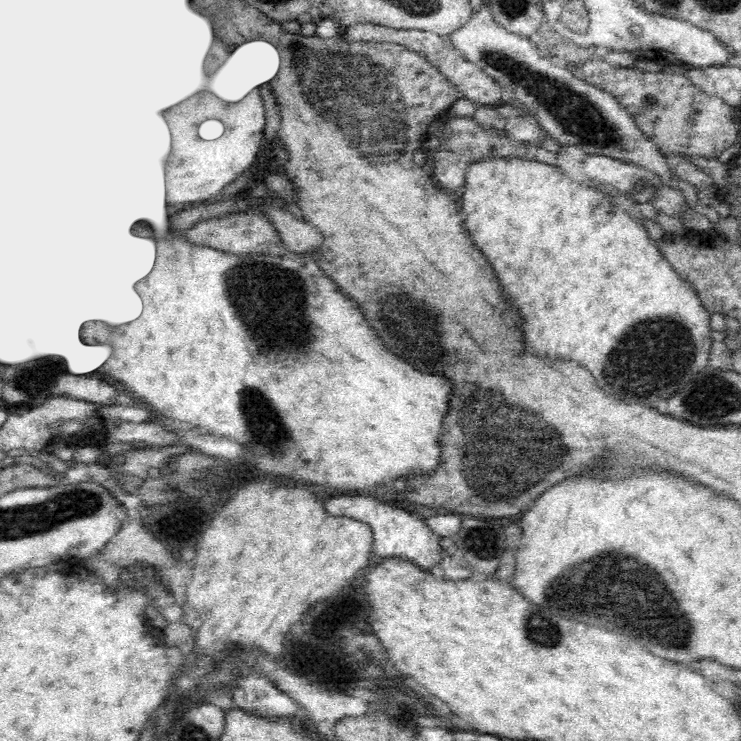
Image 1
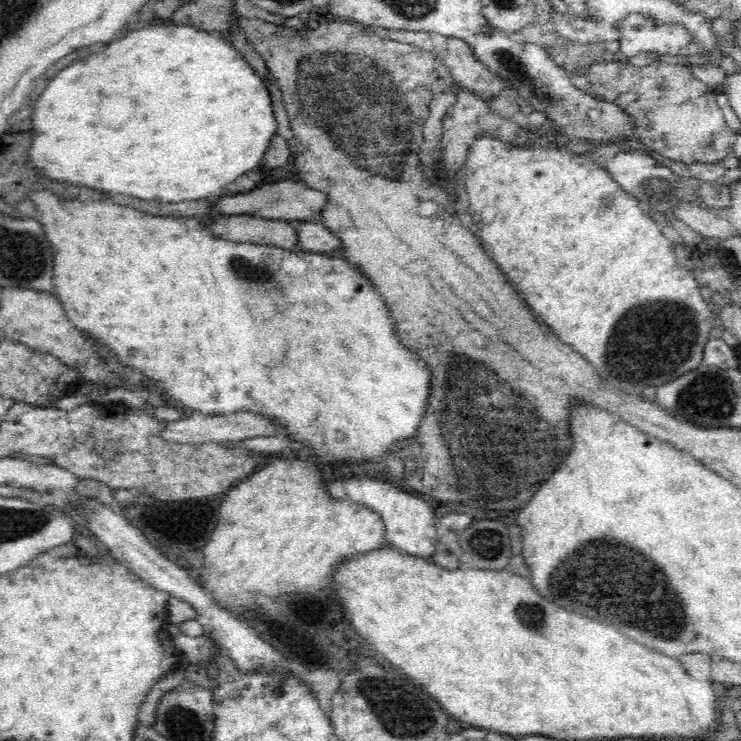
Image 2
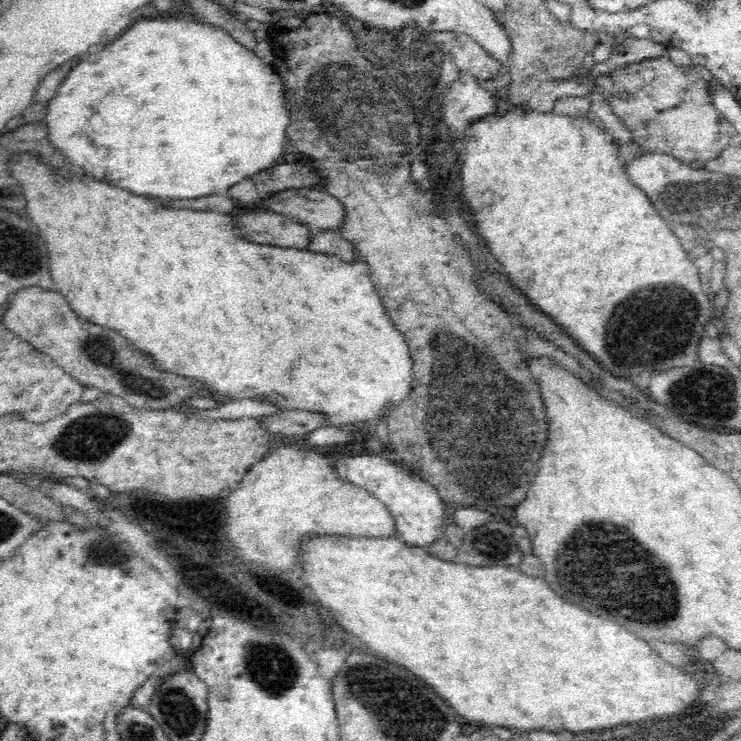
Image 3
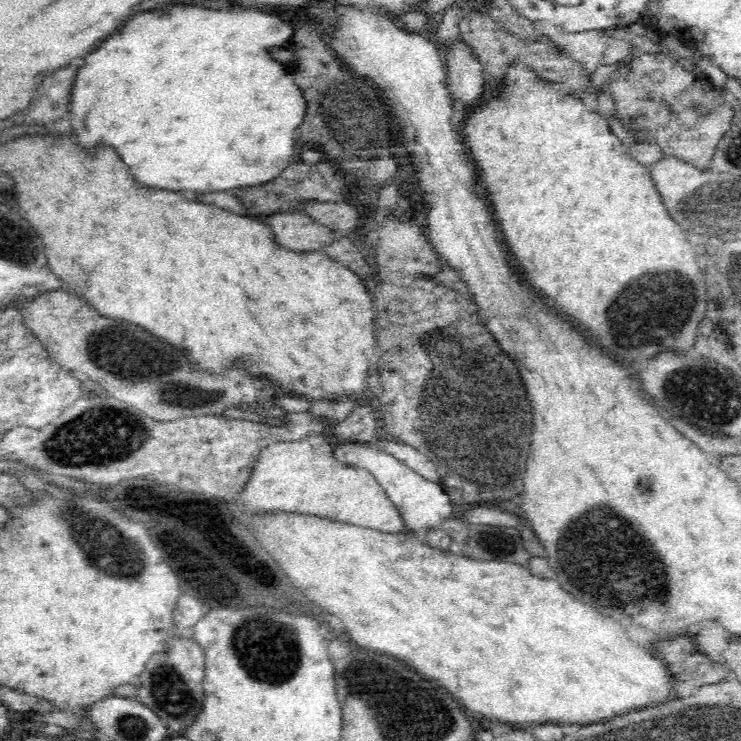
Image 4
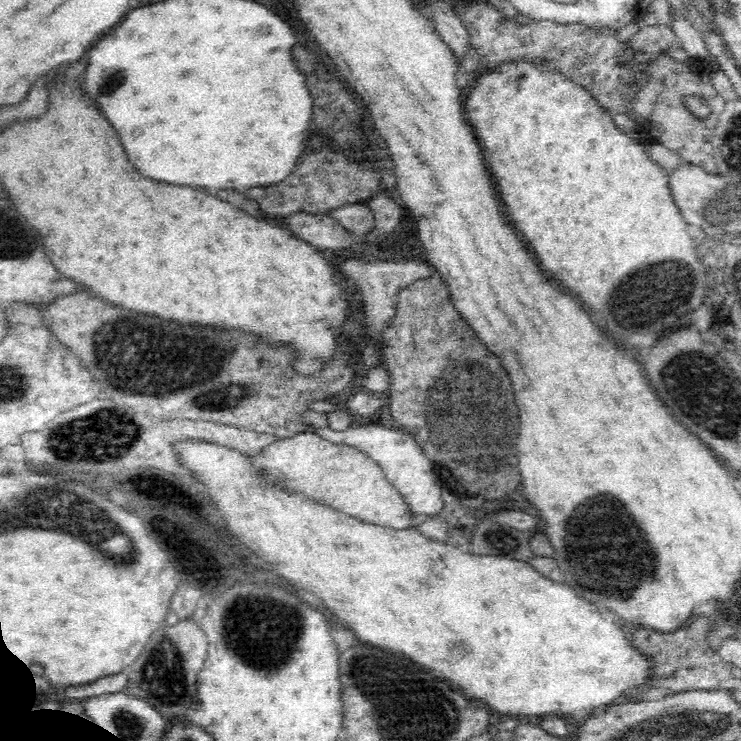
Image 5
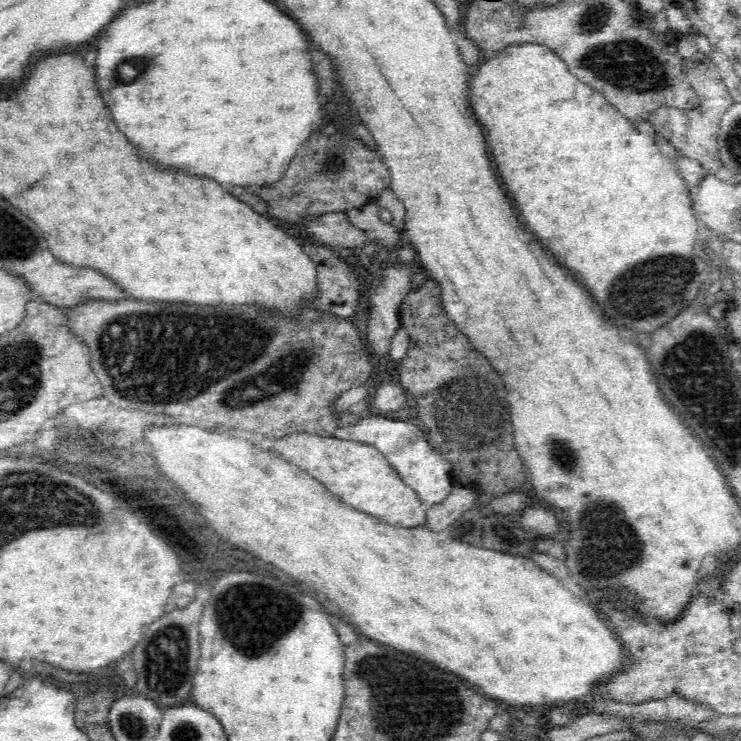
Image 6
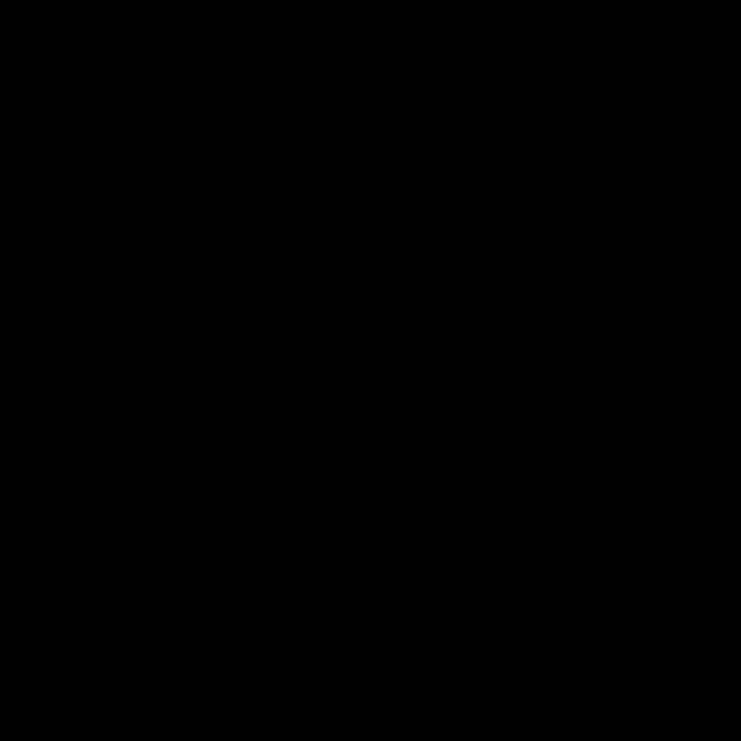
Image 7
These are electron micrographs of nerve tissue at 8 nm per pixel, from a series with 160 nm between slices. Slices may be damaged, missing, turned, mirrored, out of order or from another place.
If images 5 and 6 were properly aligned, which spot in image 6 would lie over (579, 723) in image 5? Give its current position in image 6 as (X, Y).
(579, 723)

